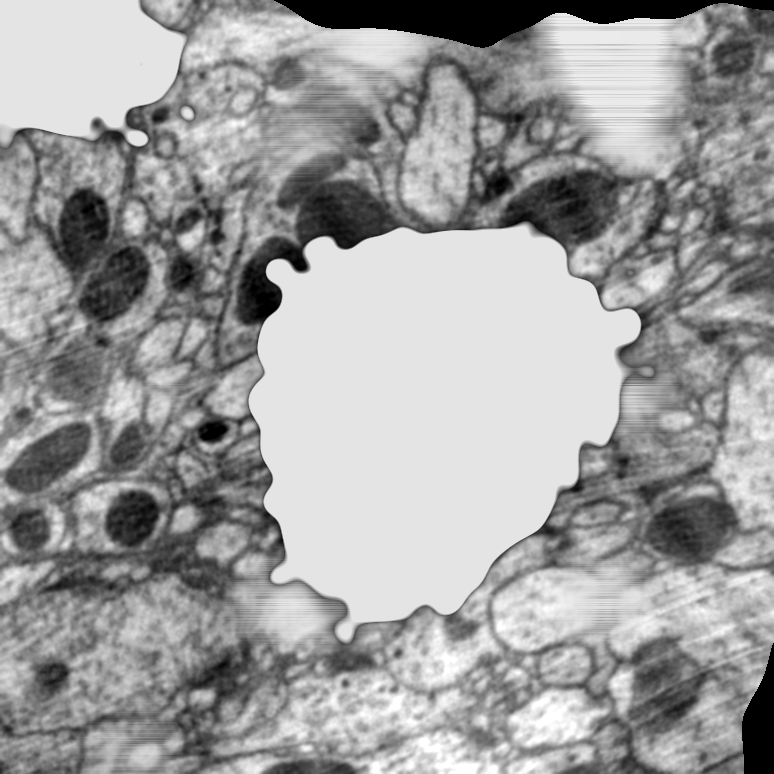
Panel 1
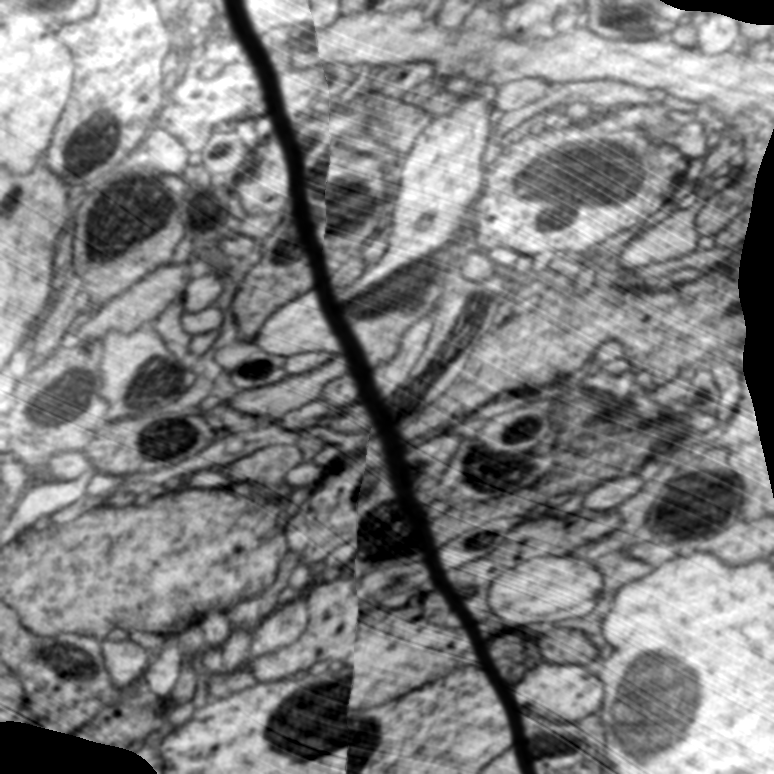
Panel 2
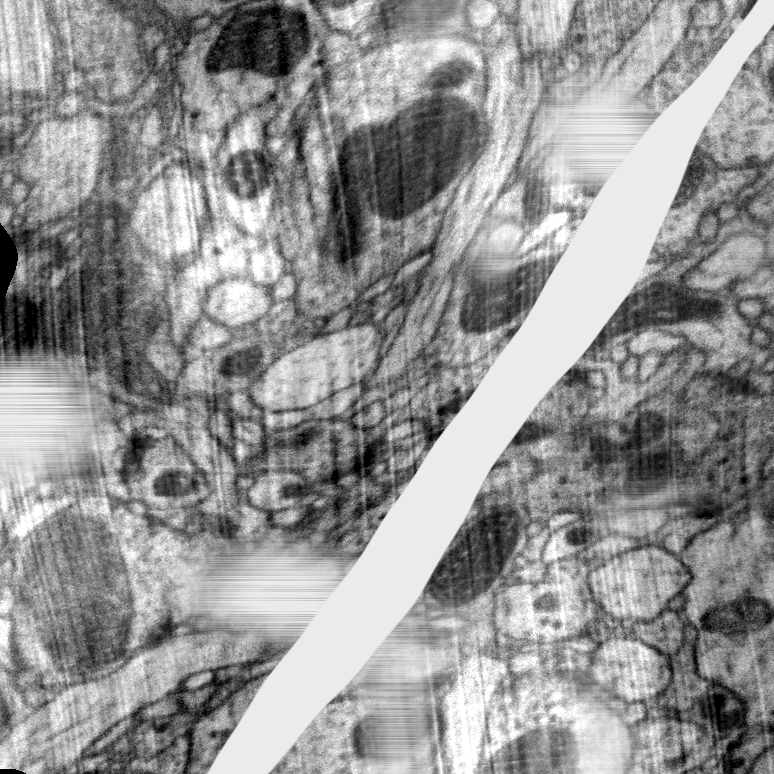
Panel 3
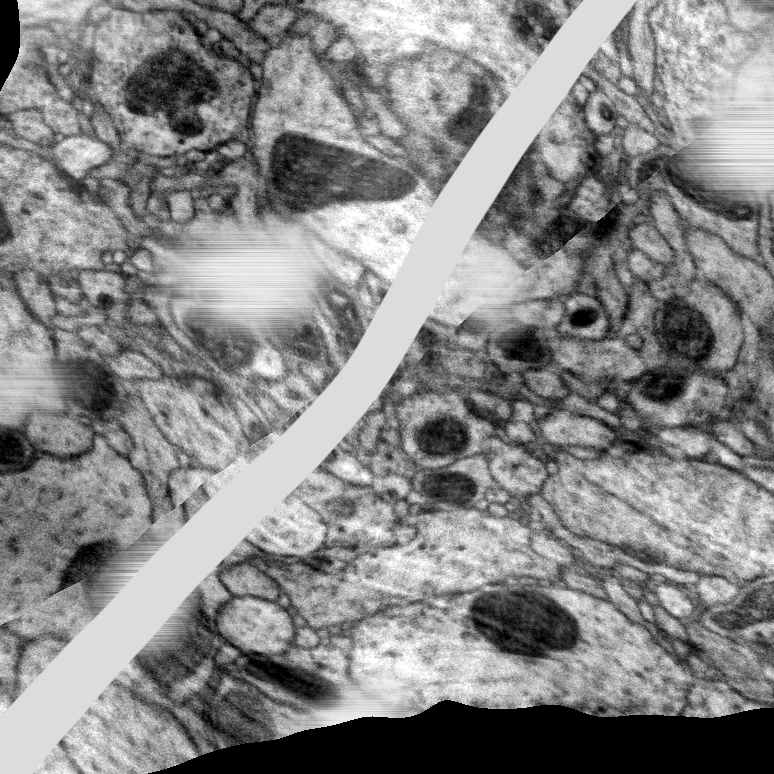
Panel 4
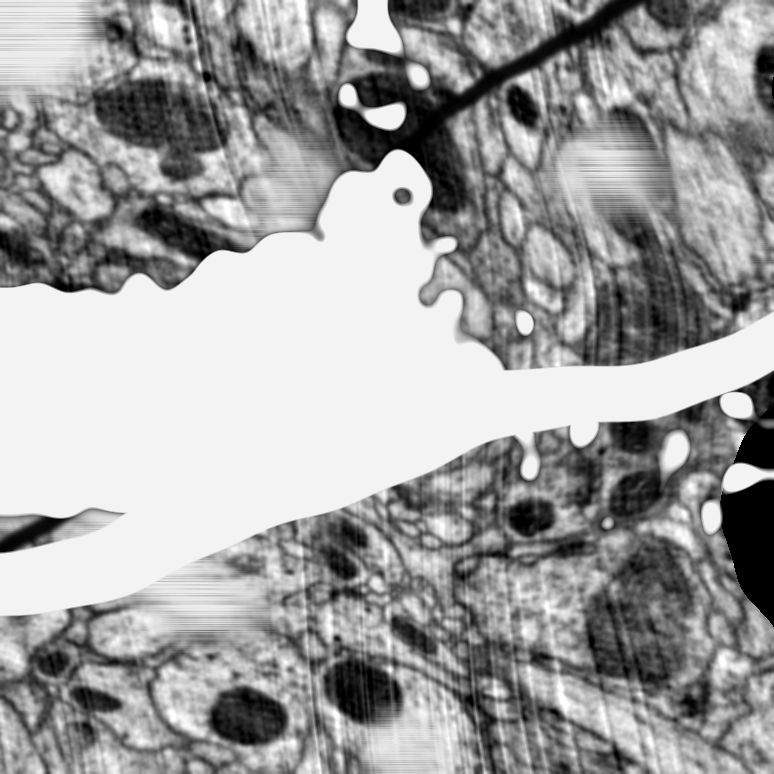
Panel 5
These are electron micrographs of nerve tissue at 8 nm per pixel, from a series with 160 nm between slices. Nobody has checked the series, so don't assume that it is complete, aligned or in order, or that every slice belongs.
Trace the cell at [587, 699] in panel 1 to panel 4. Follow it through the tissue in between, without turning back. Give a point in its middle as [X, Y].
[253, 625]

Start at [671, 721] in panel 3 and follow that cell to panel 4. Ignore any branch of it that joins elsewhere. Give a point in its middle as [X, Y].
[315, 678]

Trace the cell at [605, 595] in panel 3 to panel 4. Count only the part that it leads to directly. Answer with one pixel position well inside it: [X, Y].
[283, 526]

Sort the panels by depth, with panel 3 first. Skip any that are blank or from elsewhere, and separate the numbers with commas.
3, 5, 1, 2, 4

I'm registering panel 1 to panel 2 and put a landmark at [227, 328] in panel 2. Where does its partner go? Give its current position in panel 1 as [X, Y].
[200, 386]

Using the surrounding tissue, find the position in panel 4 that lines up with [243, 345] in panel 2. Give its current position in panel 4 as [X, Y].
[611, 285]

